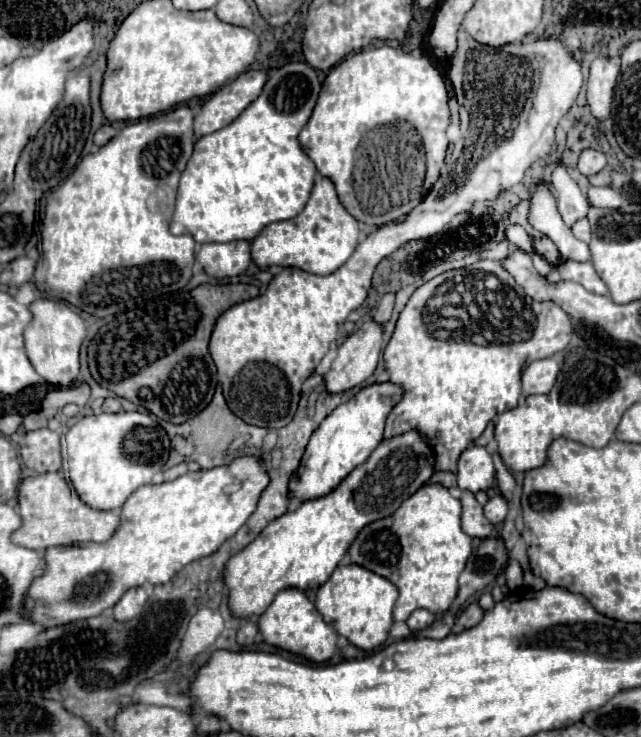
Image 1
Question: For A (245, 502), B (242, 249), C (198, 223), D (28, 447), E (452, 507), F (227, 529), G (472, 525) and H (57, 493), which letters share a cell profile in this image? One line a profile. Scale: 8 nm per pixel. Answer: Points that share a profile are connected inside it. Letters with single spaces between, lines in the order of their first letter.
A F
B
C
D
E
G
H

